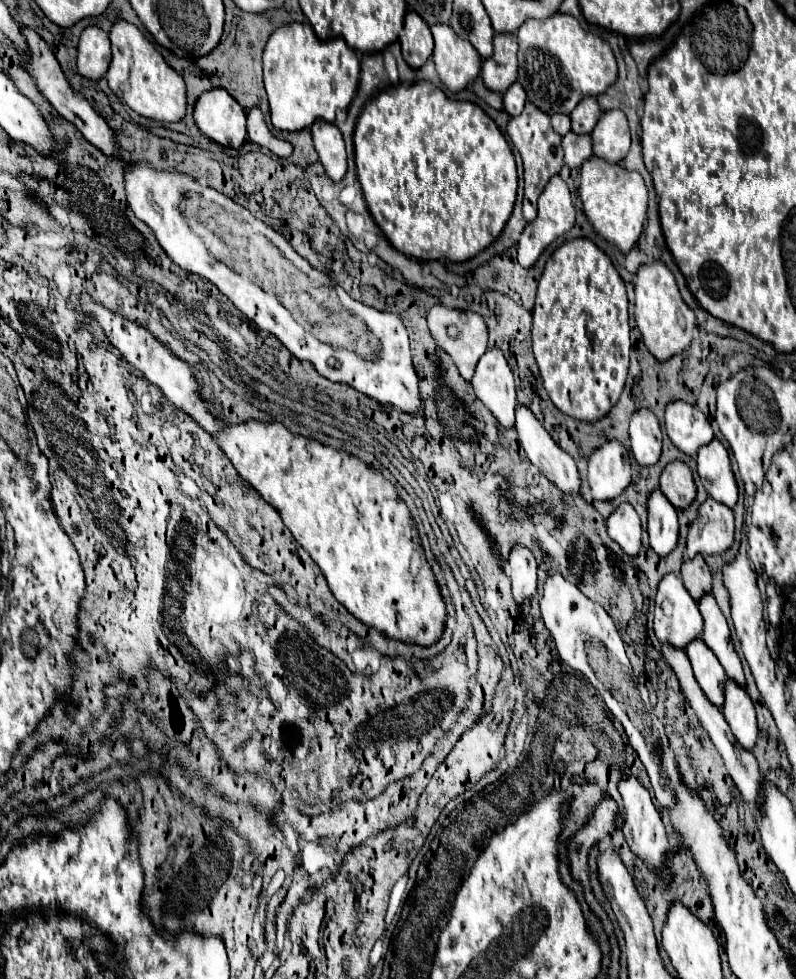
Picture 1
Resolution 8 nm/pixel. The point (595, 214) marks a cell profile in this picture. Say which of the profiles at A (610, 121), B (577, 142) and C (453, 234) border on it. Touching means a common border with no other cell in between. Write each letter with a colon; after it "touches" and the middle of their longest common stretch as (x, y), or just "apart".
A: touches (605, 160)
B: touches (584, 161)
C: apart

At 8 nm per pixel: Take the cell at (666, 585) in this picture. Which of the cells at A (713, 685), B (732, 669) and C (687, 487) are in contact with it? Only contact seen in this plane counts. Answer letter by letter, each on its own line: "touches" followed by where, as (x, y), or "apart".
A: touches (691, 641)
B: touches (702, 618)
C: apart

